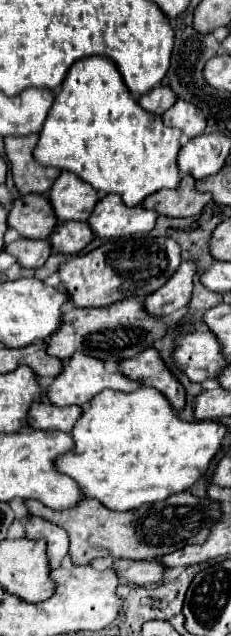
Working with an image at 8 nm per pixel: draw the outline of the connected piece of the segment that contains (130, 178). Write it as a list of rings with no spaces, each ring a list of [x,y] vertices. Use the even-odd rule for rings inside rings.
[[[91,56],[75,62],[69,68],[61,84],[61,90],[55,94],[45,126],[39,132],[39,142],[33,150],[33,158],[41,166],[53,166],[77,174],[83,182],[91,184],[101,194],[119,194],[125,206],[139,206],[149,194],[163,188],[175,188],[179,184],[179,170],[177,170],[177,152],[181,148],[179,138],[181,130],[163,126],[161,116],[147,114],[137,104],[135,96],[131,96],[111,60]]]

